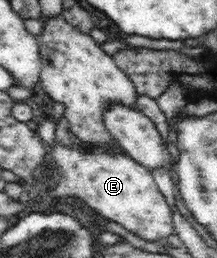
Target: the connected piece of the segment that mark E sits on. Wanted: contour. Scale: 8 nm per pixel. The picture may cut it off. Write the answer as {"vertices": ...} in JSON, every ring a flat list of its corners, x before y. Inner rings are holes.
{"vertices":[[57,142,52,143,52,146,49,147,48,154,60,168,60,182,54,188,52,194,54,198,62,196,80,198,90,206,92,211,96,211,97,214,105,219,112,220,112,222,118,222,128,232,148,242,155,242,174,235,173,211,169,207,169,203,166,202,165,195,154,183,152,172,136,163,126,154,112,156,108,153,94,153,87,149,78,151,76,146,64,147,58,145]]}

